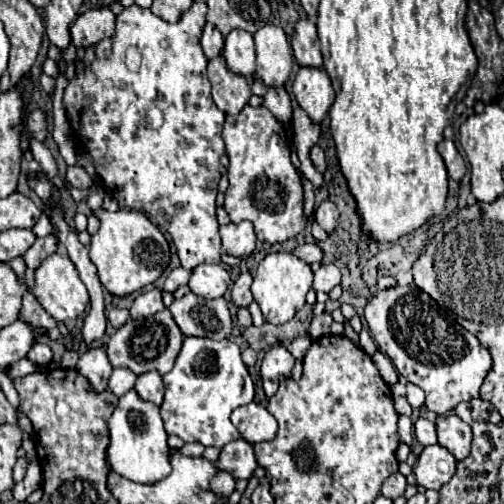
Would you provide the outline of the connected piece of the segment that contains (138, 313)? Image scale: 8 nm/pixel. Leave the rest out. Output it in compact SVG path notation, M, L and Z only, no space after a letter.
M149 287L135 297L129 313L131 313L131 319L141 319L141 317L151 317L163 309L165 305L161 301L161 291L155 287Z

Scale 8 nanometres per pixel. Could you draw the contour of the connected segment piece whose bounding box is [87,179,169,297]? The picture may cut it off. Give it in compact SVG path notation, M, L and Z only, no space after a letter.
M93 179L93 182L96 191L87 198L87 204L99 219L101 227L91 237L89 259L97 267L99 281L111 295L115 297L133 295L143 287L151 285L153 281L157 281L159 275L165 271L165 267L169 265L169 243L163 237L163 233L143 213L133 209L119 209L115 213L109 213L103 209L101 206L105 190L100 180Z

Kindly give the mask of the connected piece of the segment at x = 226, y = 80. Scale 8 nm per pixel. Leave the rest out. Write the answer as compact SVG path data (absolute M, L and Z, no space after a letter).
M215 57L207 65L207 77L213 85L213 99L215 105L227 113L237 115L251 97L249 81L243 75L231 73L225 65L223 57Z

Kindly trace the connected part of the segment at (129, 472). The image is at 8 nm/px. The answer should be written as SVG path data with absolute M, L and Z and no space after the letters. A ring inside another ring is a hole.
M129 391L119 399L111 419L107 421L107 427L109 427L107 463L111 471L135 483L157 483L159 479L165 479L171 473L171 447L167 445L167 433L163 429L159 407L155 403L143 401L135 391ZM131 413L139 413L141 417L145 417L143 429L137 431L133 427L133 423L129 421Z

